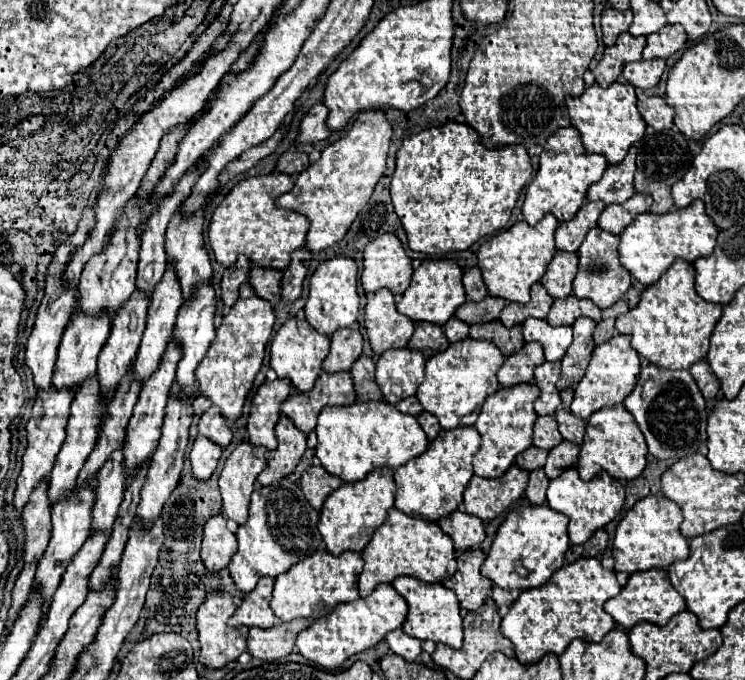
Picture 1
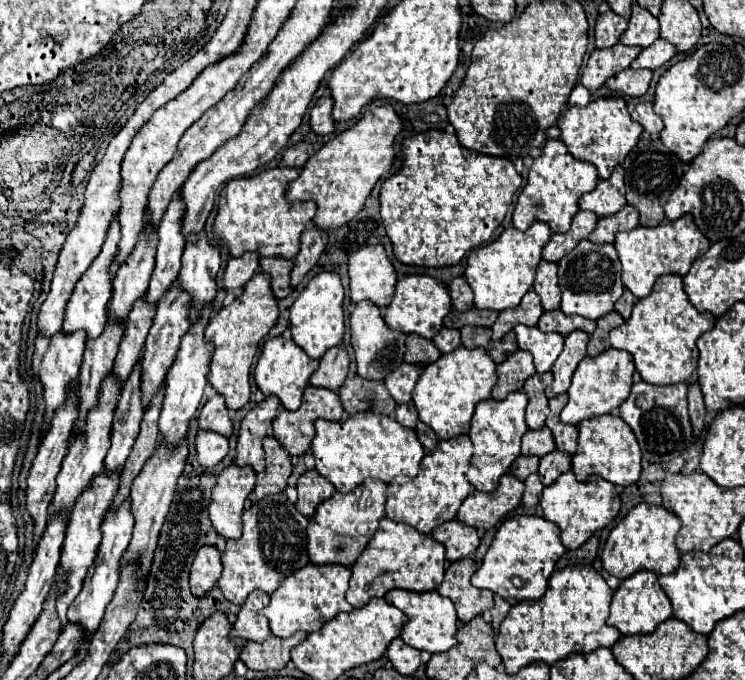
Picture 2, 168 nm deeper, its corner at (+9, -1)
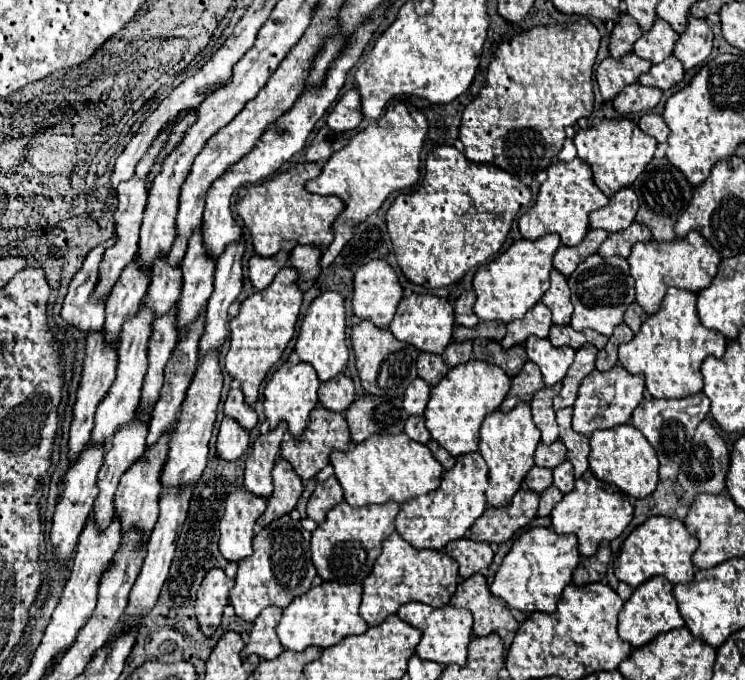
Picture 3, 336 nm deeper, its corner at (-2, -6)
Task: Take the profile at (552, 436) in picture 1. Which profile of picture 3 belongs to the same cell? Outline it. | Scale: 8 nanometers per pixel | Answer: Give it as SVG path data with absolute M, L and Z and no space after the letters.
M555 440L551 446L539 444L537 452L535 452L535 464L537 466L555 468L555 466L559 466L565 460L565 452L567 452L567 448L559 440Z

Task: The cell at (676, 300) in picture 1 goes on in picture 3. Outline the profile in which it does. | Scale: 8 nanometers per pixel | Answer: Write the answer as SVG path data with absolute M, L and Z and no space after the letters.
M679 288L667 290L661 308L641 324L641 330L631 342L619 346L619 364L631 374L643 374L647 390L655 398L685 398L697 394L703 388L699 370L703 360L709 354L721 358L725 352L723 334L701 326L695 304L695 292Z

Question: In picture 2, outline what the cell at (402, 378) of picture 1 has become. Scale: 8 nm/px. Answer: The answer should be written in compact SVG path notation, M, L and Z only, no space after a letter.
M404 363L404 365L400 365L400 369L396 369L396 373L388 375L384 383L386 383L390 395L394 397L394 401L398 405L402 405L402 403L410 403L412 389L414 389L418 377L420 377L418 367Z

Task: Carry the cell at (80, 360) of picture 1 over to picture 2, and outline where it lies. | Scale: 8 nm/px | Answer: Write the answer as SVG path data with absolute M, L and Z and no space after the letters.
M114 217L110 221L108 235L106 235L106 241L102 245L100 255L96 257L96 261L92 261L88 271L76 283L74 293L72 293L70 301L66 303L66 315L64 315L64 325L62 325L64 331L84 329L90 339L98 337L104 331L104 327L106 327L106 307L108 307L108 301L112 297L112 277L114 277L112 265L114 265L114 257L116 257L116 251L118 251L118 241L120 241L120 225L118 225L118 219Z

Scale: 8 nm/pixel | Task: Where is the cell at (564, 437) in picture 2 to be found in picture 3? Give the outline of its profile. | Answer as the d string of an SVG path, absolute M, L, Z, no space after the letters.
M561 410L557 414L557 422L559 422L559 440L567 446L567 460L573 464L575 468L575 478L579 478L587 468L587 456L589 456L589 438L583 434L573 432L571 428L571 412L569 410Z

